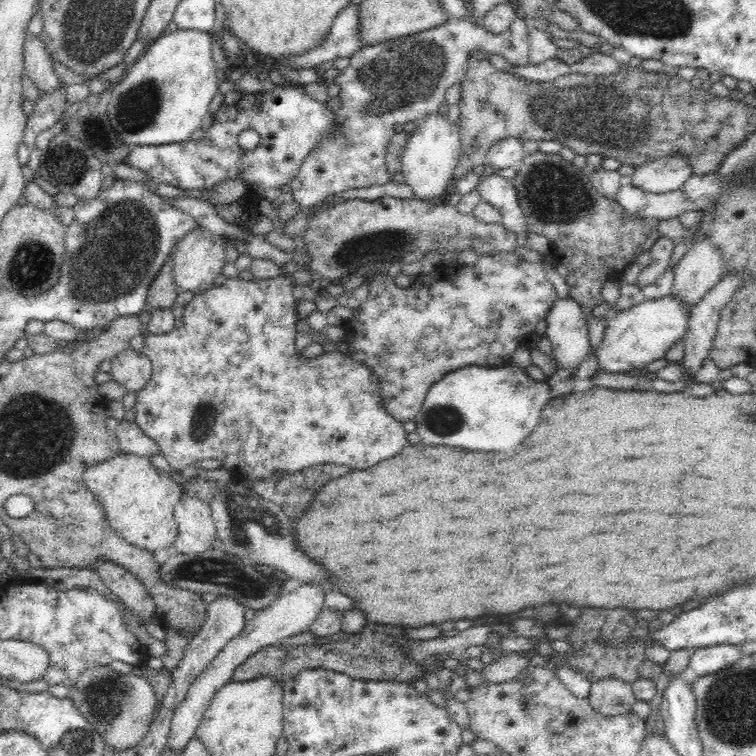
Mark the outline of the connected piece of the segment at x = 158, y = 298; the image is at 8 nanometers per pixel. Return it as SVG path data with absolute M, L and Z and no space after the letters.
M168 257L148 288L146 301L149 309L172 309L180 291L174 285L172 259Z

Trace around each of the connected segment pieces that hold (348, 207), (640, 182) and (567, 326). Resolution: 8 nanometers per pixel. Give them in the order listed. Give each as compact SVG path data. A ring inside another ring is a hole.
M382 195L371 201L352 199L336 203L312 215L303 236L309 254L306 267L314 277L333 282L368 263L401 260L408 252L423 256L434 250L441 254L475 250L482 256L512 252L519 246L516 235L502 222L486 224L473 213L463 214L452 204L434 204L414 196L402 199Z
M674 152L635 167L627 181L646 192L665 193L680 189L692 175L688 159Z
M560 298L552 304L548 310L548 316L545 321L548 325L545 337L550 340L552 354L550 355L557 363L557 372L545 381L550 385L550 390L556 394L570 394L572 392L573 380L576 370L581 362L591 352L589 344L589 331L587 328L588 316L582 311L582 308L576 303L576 300L569 298Z

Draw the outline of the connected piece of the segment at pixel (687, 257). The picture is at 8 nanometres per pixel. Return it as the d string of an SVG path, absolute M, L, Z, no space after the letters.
M703 237L689 244L687 252L673 267L670 296L687 305L689 312L710 292L722 276L722 251Z

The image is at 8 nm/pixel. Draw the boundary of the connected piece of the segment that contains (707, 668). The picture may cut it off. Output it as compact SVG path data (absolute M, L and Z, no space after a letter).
M717 644L693 649L689 657L689 673L694 677L717 673L738 662L741 653L741 647L733 644Z

